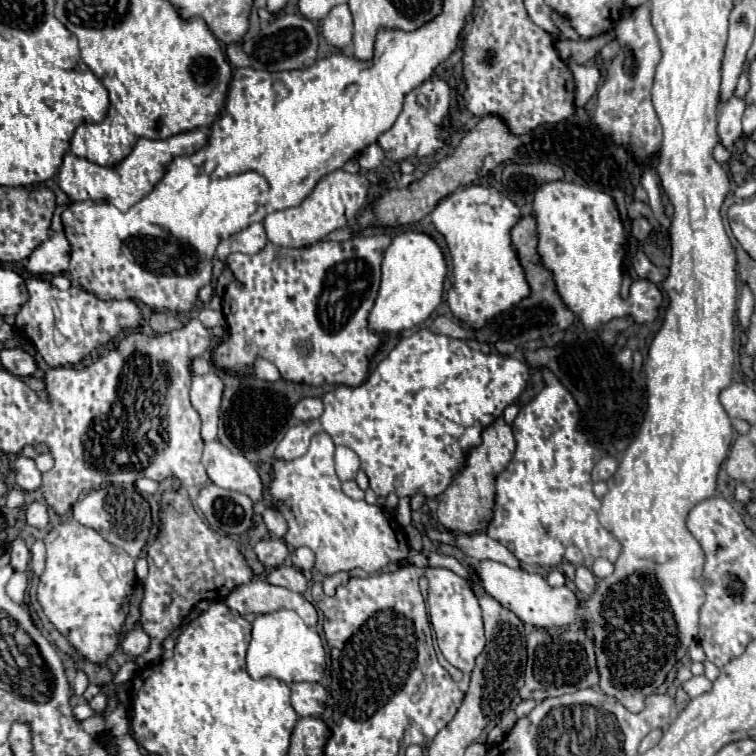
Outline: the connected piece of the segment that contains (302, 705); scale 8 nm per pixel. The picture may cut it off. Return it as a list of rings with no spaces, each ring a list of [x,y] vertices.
[[[294,682],[290,692],[290,702],[298,716],[320,716],[324,712],[328,692],[318,682]]]

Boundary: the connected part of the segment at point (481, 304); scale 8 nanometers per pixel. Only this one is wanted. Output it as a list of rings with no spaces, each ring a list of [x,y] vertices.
[[[488,186],[460,188],[432,212],[432,222],[444,234],[454,262],[454,286],[446,302],[468,328],[484,328],[492,318],[530,296],[530,286],[510,238],[510,230],[518,220],[520,210]]]

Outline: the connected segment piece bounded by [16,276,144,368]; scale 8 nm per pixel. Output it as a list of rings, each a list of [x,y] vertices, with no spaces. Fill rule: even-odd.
[[[28,278],[26,288],[30,292],[28,302],[16,314],[16,328],[22,338],[26,338],[38,354],[46,360],[50,368],[56,366],[78,366],[94,348],[102,348],[112,342],[124,328],[138,328],[144,324],[144,316],[134,300],[100,300],[82,288],[70,286],[68,290],[58,290],[42,278]]]

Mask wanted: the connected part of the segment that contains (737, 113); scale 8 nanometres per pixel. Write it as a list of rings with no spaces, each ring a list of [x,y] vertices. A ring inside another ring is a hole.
[[[732,96],[732,100],[728,100],[728,104],[722,104],[718,110],[718,136],[726,148],[732,148],[734,142],[742,136],[744,108],[744,100]]]

